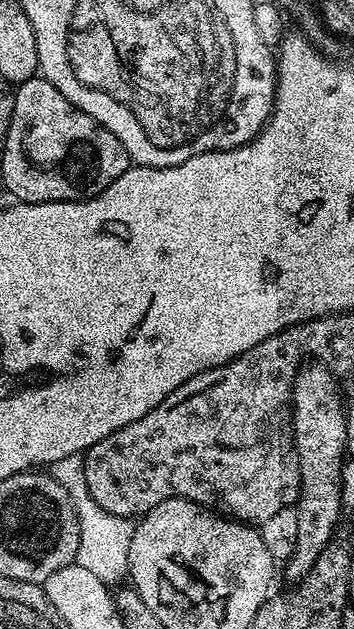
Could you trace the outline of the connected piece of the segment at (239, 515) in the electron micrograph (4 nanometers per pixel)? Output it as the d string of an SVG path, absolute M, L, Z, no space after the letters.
M272 334L266 340L262 340L254 348L250 348L245 354L239 354L237 358L227 362L225 366L216 366L212 370L204 370L200 374L195 374L190 380L180 383L180 387L162 404L158 404L146 416L126 424L121 430L114 430L110 436L98 440L83 455L86 488L88 494L108 513L114 516L135 519L143 516L158 504L162 504L171 498L185 498L191 502L199 502L205 508L211 508L216 512L223 512L233 519L245 524L260 524L256 522L268 522L271 518L276 518L284 509L295 507L296 500L300 494L300 474L299 464L294 452L288 448L288 438L284 434L272 434L272 414L284 406L284 398L288 398L288 378L292 378L292 346L288 346L288 338L282 338L279 334Z

